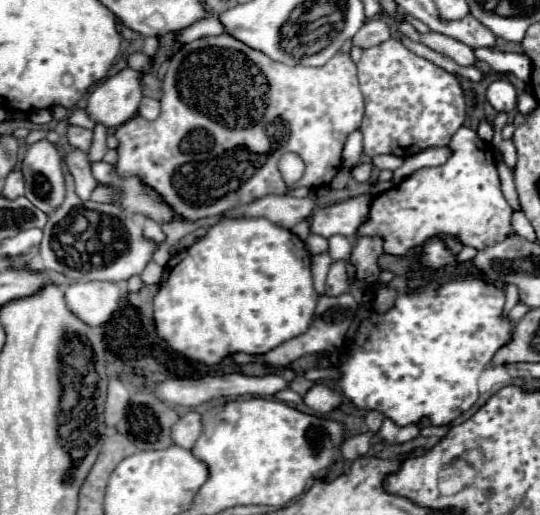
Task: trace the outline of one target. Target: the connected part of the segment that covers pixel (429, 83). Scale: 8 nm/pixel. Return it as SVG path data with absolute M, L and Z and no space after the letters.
M398 39L368 47L358 61L358 79L366 101L360 131L368 157L380 153L410 157L428 147L448 145L466 119L466 99L458 77L414 55Z

